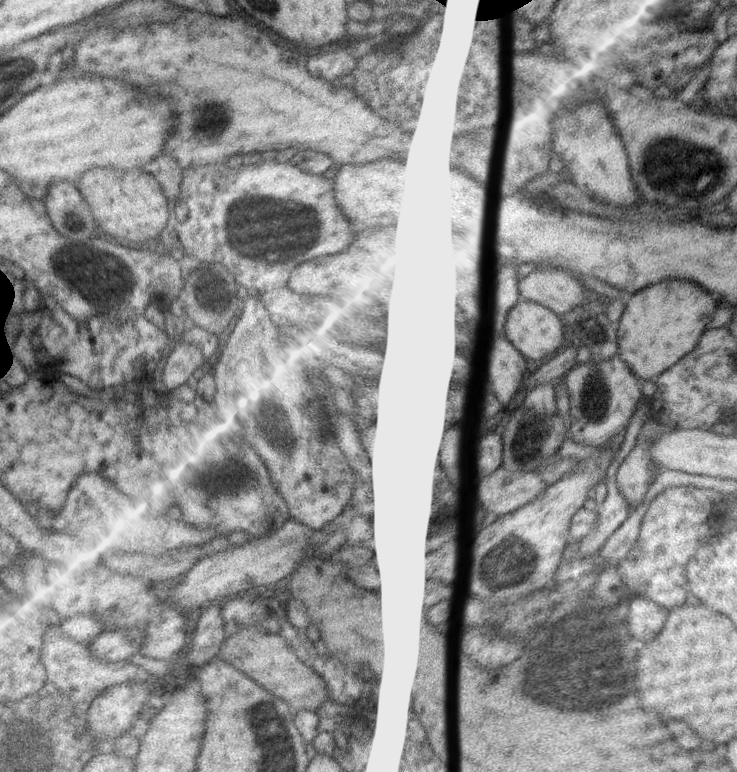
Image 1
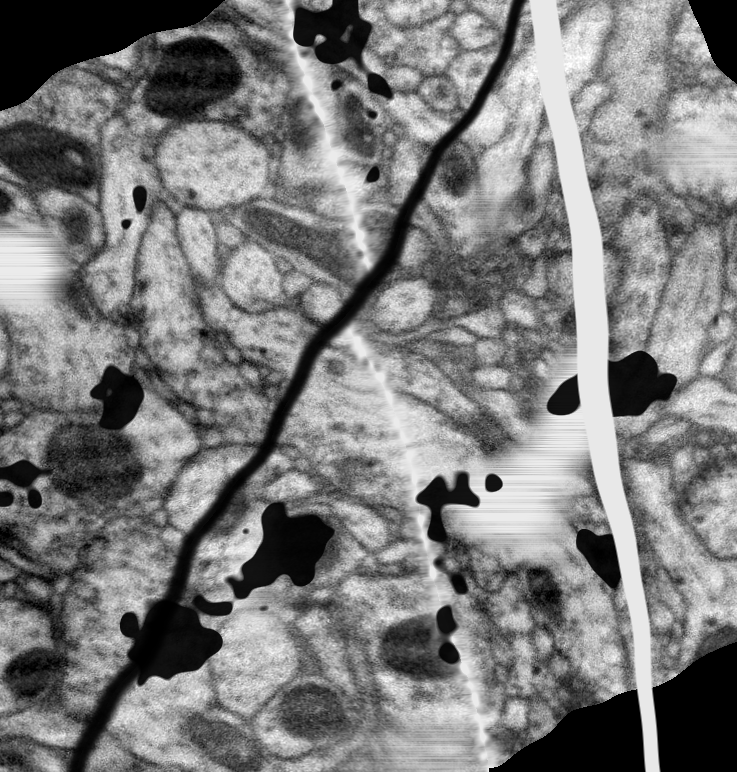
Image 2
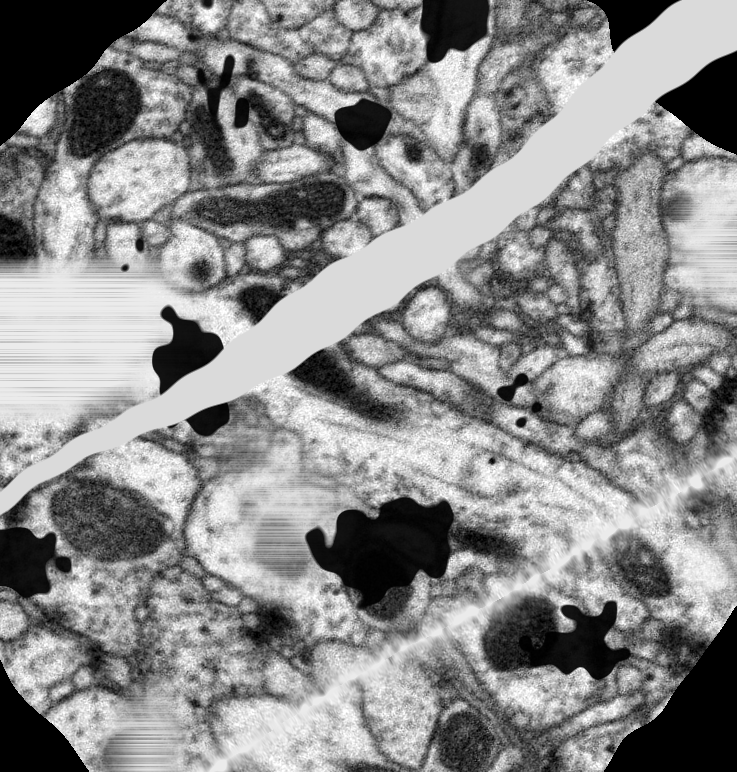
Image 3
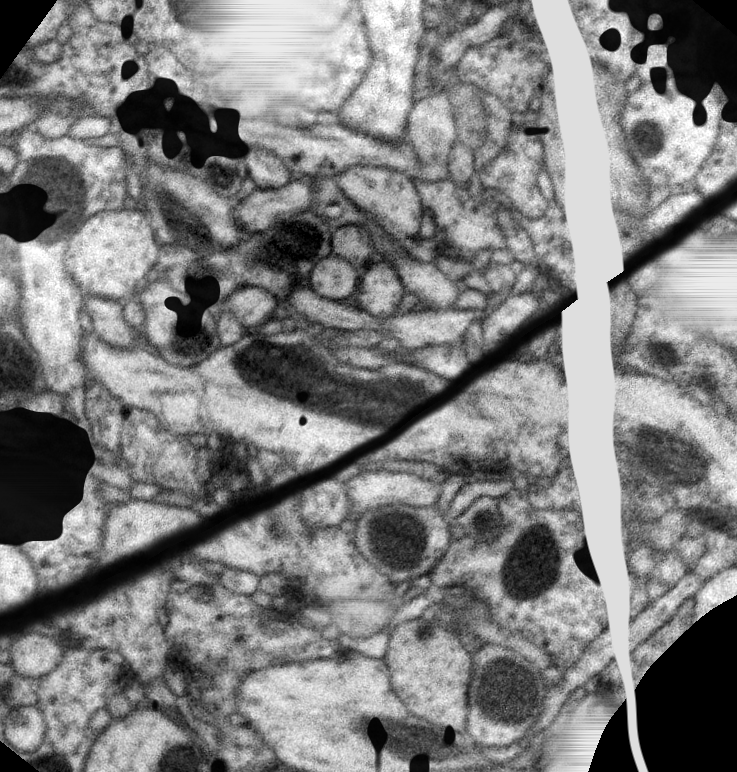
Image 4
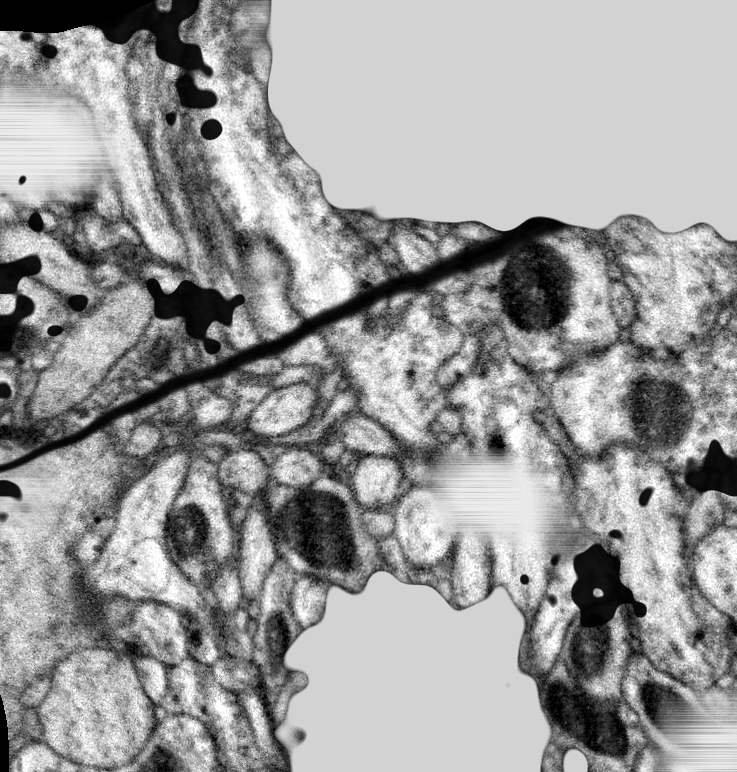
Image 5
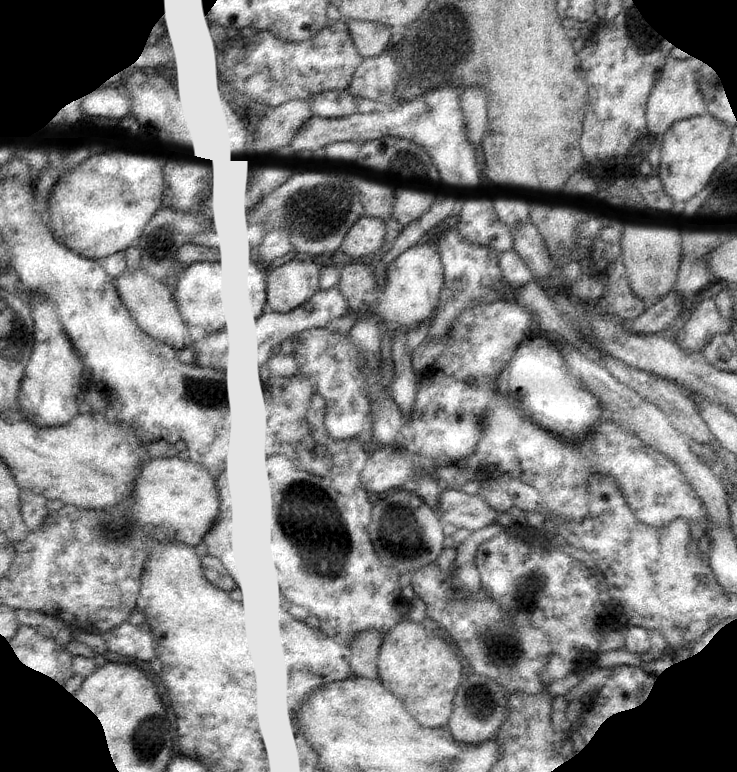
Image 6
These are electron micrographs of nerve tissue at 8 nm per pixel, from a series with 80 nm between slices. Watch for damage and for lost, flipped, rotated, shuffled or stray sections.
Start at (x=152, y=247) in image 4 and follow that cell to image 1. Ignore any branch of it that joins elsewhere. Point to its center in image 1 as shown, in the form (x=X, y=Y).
(x=660, y=324)

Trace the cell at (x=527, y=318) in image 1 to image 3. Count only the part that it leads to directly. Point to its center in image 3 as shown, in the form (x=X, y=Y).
(x=191, y=260)

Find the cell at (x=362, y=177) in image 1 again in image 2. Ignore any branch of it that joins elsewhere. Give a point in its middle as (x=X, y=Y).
(x=52, y=486)

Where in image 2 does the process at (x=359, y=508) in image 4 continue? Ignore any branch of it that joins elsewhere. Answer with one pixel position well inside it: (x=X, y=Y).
(x=362, y=520)

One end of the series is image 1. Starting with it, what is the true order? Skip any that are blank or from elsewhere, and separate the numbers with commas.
1, 6, 5, 2, 3, 4

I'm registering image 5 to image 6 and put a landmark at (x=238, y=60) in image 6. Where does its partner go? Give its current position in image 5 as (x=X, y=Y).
(x=244, y=756)

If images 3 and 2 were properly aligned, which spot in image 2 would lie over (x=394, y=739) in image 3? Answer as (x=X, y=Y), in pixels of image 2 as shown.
(x=229, y=688)

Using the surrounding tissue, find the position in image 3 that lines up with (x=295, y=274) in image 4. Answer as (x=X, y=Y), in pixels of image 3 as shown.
(x=312, y=227)

